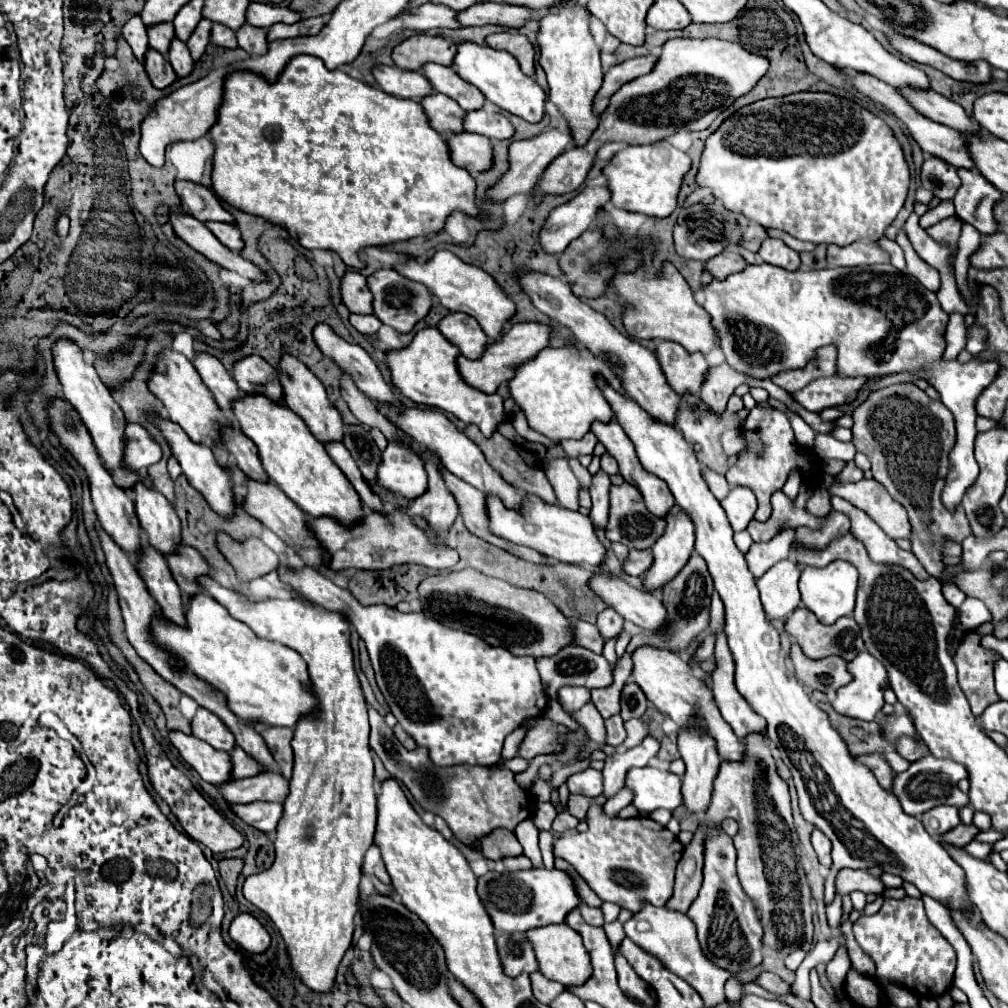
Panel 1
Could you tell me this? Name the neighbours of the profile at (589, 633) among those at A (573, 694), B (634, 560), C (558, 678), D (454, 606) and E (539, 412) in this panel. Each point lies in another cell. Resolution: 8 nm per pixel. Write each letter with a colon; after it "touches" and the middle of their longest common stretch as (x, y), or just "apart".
A: apart
B: apart
C: touches (587, 648)
D: touches (571, 631)
E: apart

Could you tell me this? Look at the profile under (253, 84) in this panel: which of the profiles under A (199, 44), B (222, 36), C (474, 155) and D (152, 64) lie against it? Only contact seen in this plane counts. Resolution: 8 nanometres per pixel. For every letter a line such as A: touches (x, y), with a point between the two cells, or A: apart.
A: apart
B: apart
C: touches (451, 159)
D: apart

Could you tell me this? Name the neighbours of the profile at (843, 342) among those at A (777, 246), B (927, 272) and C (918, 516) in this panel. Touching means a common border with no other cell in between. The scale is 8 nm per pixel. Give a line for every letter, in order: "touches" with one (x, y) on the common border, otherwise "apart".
A: touches (778, 266)
B: touches (919, 281)
C: touches (948, 458)

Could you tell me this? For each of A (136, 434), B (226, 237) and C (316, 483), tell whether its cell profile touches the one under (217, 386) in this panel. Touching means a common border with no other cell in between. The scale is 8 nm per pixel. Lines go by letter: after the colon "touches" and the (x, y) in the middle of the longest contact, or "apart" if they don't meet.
A: apart
B: apart
C: touches (232, 400)

